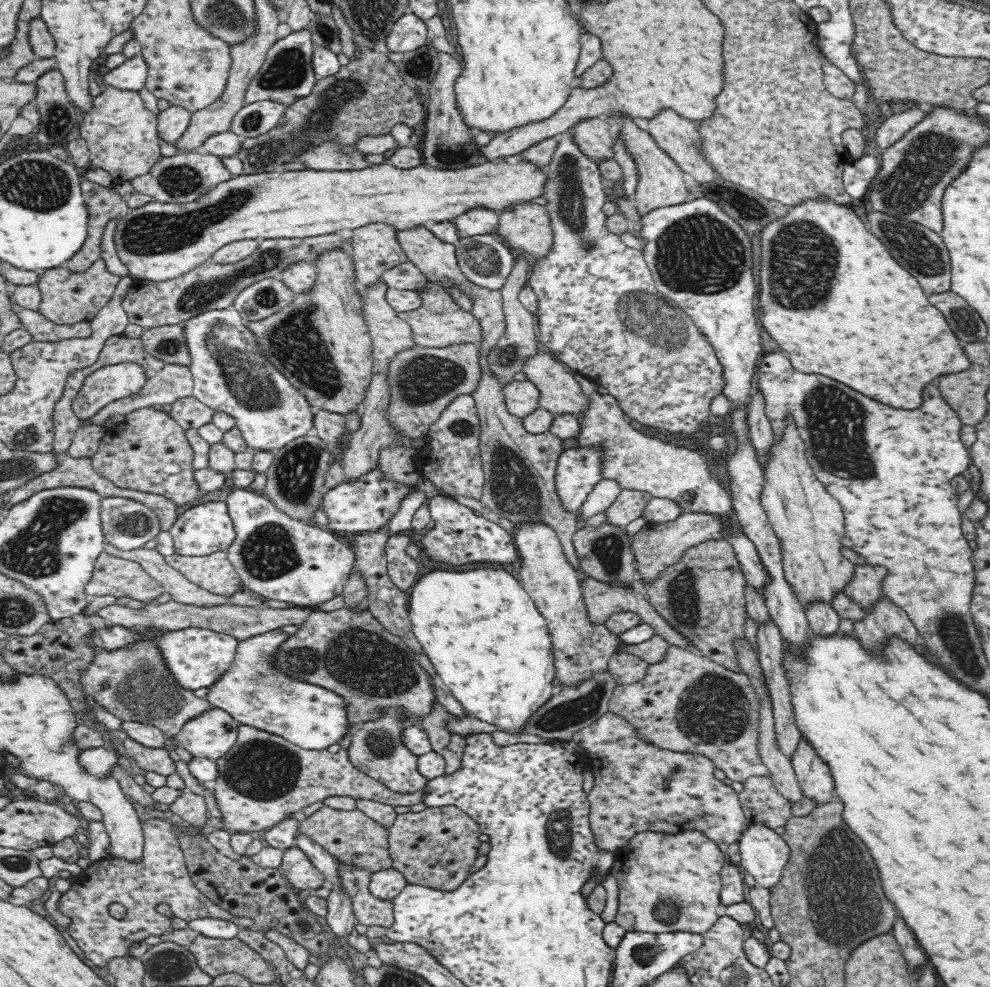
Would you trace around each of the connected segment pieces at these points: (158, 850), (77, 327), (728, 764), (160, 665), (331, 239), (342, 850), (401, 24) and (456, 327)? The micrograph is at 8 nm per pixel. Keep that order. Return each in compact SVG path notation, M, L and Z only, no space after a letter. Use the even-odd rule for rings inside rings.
M150 818L142 821L142 829L145 845L139 863L107 856L81 870L72 882L72 887L61 894L59 909L62 914L70 917L66 929L88 960L106 968L108 961L126 955L132 942L143 941L148 936L163 937L170 930L171 922L170 918L156 911L158 904L168 904L172 914L182 920L210 917L253 928L252 919L236 916L220 908L199 891L187 869L172 824L162 818ZM114 903L120 903L126 908L126 918L118 920L109 915L108 906Z
M13 303L13 311L18 315L22 327L37 342L59 342L70 338L88 338L92 334L89 321L76 322L70 325L59 325L48 320L39 310L22 308Z
M669 645L660 662L648 664L643 680L617 686L609 711L626 719L634 727L634 735L648 745L677 753L702 754L734 782L744 783L751 776L769 776L758 753L758 695L750 680L746 674L729 671L692 648Z
M140 641L131 649L98 651L80 674L81 689L92 703L102 706L122 721L157 726L171 739L191 719L207 713L213 706L208 699L198 698L182 689L166 669L158 647Z
M338 230L332 234L308 238L275 238L260 240L259 248L254 254L242 260L218 264L211 259L193 268L181 277L165 281L134 280L122 300L122 307L132 324L138 324L144 329L186 324L195 315L203 311L226 309L236 300L237 294L247 286L263 278L277 277L281 272L298 260L308 260L313 263L318 254L328 248L342 248L349 254L353 248L351 243L353 231Z
M324 805L310 817L302 819L299 830L342 862L367 868L374 873L393 867L388 846L389 830L368 818L361 810L335 810Z
M407 12L394 23L390 34L386 36L388 52L408 52L428 43L428 29L422 19Z
M429 281L420 290L423 305L416 310L400 313L398 318L410 325L412 338L417 346L443 348L454 344L476 343L482 340L482 327L472 313L462 310L439 283Z

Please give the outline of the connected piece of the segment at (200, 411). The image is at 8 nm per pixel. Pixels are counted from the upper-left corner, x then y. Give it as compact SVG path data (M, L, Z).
M194 395L179 398L166 407L170 416L186 430L198 429L212 422L215 410L200 402Z

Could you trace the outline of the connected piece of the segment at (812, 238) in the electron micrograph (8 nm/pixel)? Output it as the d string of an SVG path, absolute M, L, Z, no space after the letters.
M818 194L816 199L809 199L798 206L794 206L786 216L772 220L768 226L758 235L760 237L760 292L758 295L760 320L762 328L776 340L780 348L790 354L790 362L798 372L810 374L824 374L828 378L834 378L882 404L888 406L898 406L902 410L914 410L922 404L922 388L924 384L932 382L934 378L942 374L952 374L962 372L970 366L970 361L966 358L964 350L960 348L958 338L952 334L950 326L946 320L942 320L942 312L936 310L928 300L926 294L922 292L920 284L902 268L898 262L892 258L890 251L874 236L866 230L864 222L846 206L842 206L826 196Z

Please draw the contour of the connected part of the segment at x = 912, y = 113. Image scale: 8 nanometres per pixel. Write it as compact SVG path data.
M918 106L915 110L908 110L902 114L894 114L887 118L875 131L876 144L880 150L892 146L903 138L916 124L922 122L930 114L928 107Z

